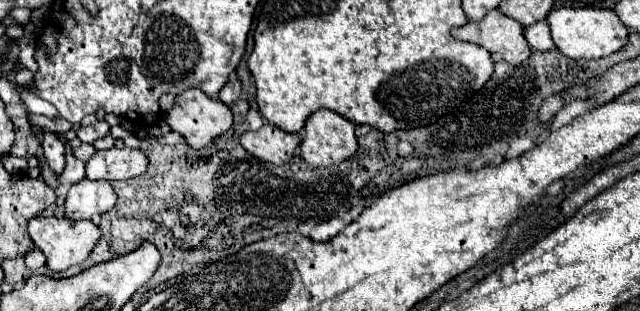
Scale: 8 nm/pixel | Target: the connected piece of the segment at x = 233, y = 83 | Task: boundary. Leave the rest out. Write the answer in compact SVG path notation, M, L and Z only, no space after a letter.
M233 76L233 78L223 86L223 90L219 92L219 100L221 100L221 102L225 102L225 104L233 104L235 100L239 100L241 90L243 90L241 80L239 80L237 76Z

